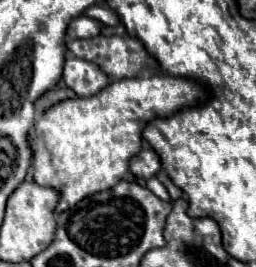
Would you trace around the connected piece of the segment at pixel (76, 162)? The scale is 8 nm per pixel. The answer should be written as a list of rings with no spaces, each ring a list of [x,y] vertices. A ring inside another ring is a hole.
[[[152,74],[152,76],[144,76],[144,78],[138,78],[138,76],[136,76],[136,78],[112,80],[106,88],[102,88],[102,90],[100,90],[98,94],[94,94],[94,96],[62,100],[62,102],[50,106],[48,110],[44,110],[42,116],[36,120],[36,124],[34,124],[32,130],[30,130],[28,142],[30,142],[30,150],[32,150],[32,170],[34,170],[34,172],[32,172],[32,182],[36,182],[38,186],[52,188],[52,190],[60,196],[60,202],[58,202],[58,206],[56,206],[56,210],[54,210],[56,214],[60,214],[60,212],[72,208],[74,204],[78,204],[82,198],[86,198],[86,196],[90,196],[90,194],[96,194],[96,192],[102,192],[102,190],[114,188],[114,186],[116,186],[116,184],[126,176],[130,158],[132,158],[136,152],[140,152],[140,148],[142,148],[142,130],[144,130],[144,126],[148,124],[148,120],[156,118],[156,116],[160,116],[160,118],[164,118],[164,116],[172,116],[172,114],[178,112],[180,108],[184,108],[184,106],[192,106],[194,102],[200,102],[200,100],[204,100],[204,98],[206,98],[206,90],[204,90],[198,82],[194,82],[194,80],[188,80],[188,78],[174,78],[174,76],[166,76],[166,74]]]

